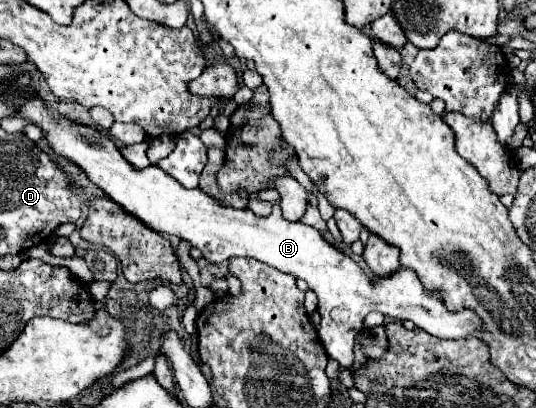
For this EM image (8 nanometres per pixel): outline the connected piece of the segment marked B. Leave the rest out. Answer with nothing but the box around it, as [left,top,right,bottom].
[17,97,481,369]

